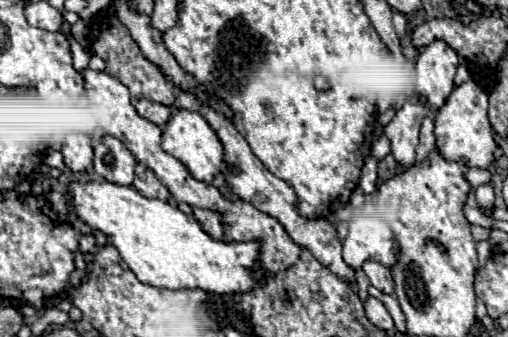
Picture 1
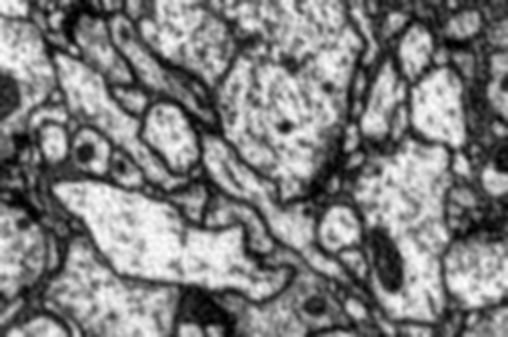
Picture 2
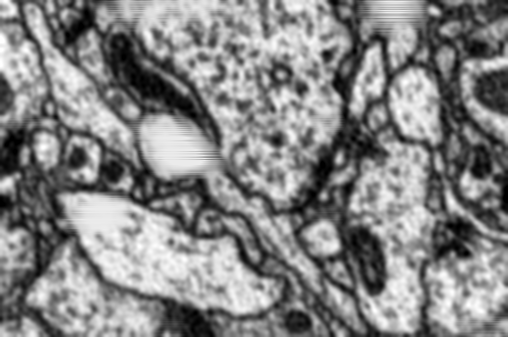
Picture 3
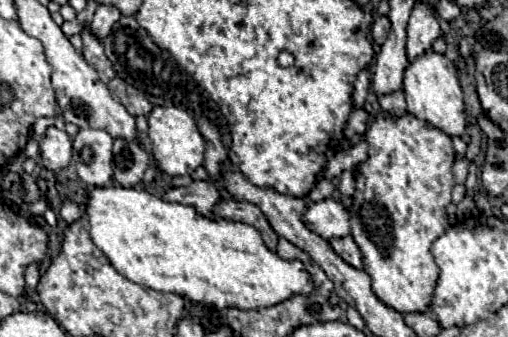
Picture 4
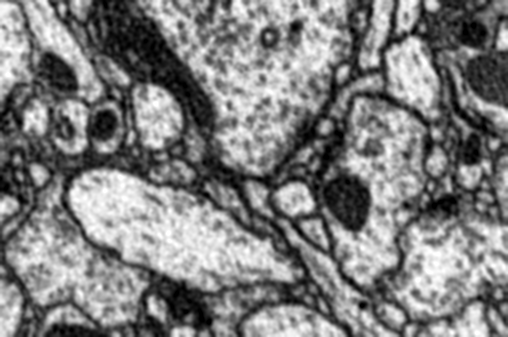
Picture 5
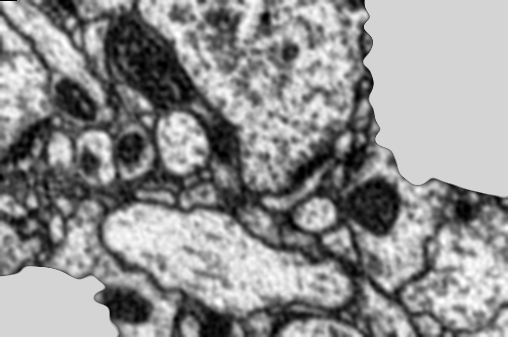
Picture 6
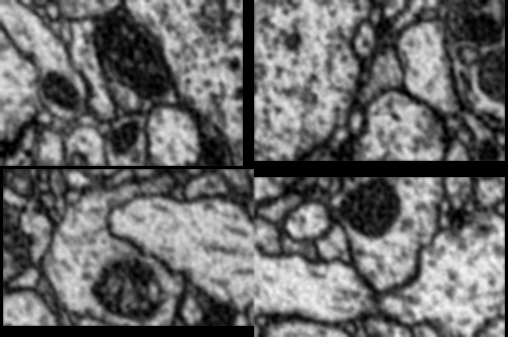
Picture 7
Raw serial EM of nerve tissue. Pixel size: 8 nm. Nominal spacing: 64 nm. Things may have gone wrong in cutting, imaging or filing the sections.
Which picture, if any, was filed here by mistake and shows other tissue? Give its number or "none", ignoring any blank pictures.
none

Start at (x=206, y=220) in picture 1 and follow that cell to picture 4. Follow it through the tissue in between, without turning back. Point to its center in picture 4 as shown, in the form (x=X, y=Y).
(x=201, y=195)

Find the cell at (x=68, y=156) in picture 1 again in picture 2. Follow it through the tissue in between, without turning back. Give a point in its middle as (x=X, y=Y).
(x=54, y=141)

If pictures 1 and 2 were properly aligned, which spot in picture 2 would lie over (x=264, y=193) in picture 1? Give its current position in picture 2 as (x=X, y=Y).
(x=239, y=182)

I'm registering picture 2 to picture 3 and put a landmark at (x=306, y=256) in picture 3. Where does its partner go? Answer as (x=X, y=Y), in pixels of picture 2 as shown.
(x=319, y=241)

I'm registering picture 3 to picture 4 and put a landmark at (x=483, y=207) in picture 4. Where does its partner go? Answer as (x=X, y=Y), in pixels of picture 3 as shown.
(x=458, y=213)

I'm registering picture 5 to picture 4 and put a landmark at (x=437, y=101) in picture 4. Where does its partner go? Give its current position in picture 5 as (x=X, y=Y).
(x=417, y=92)

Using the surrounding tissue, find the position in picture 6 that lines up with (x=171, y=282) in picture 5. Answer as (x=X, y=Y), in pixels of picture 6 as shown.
(x=203, y=306)

